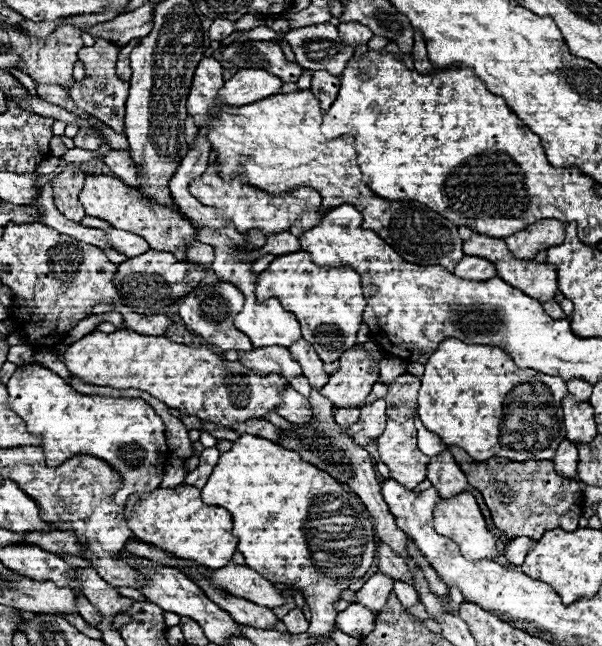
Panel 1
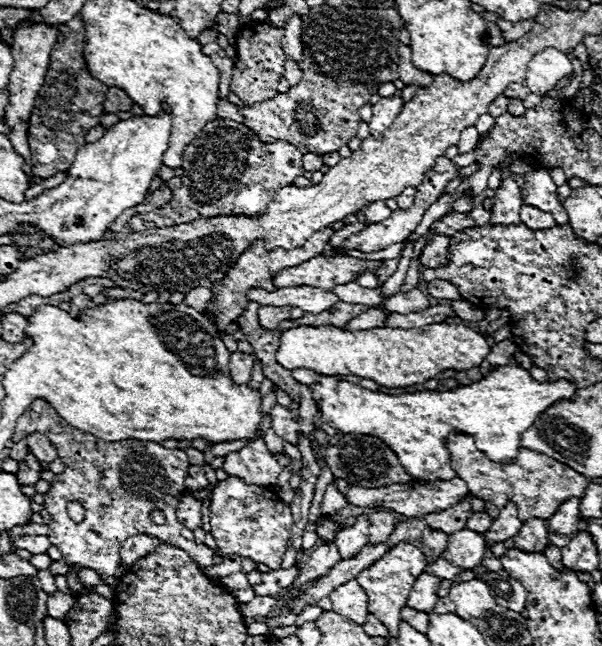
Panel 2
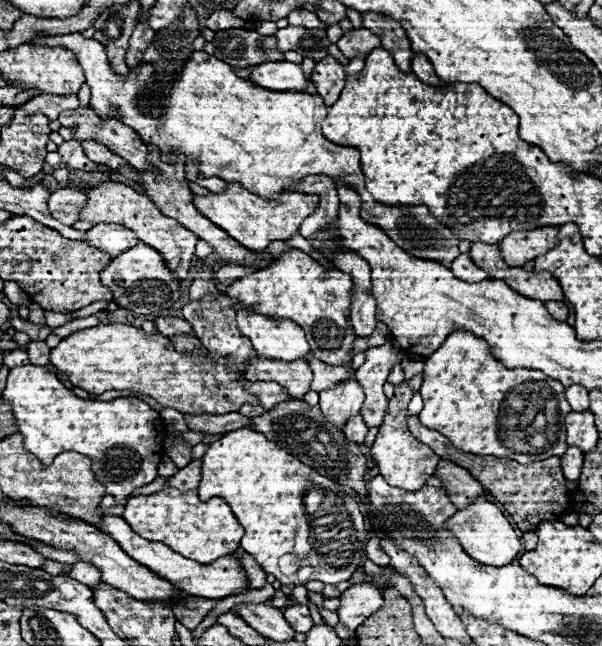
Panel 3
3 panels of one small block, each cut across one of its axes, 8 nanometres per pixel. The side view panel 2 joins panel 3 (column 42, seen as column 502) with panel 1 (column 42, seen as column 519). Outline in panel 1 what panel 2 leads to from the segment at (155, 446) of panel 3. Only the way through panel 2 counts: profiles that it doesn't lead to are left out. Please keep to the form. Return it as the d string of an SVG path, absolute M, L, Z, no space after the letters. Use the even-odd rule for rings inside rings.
M38 364L18 366L18 370L8 380L6 388L10 394L10 400L8 400L10 408L24 420L28 432L42 440L40 448L44 450L48 466L60 466L64 460L78 454L90 454L104 460L120 476L122 486L120 490L116 490L116 496L114 496L114 502L118 506L124 506L130 494L154 492L160 486L164 476L164 466L168 462L168 446L164 436L166 426L162 424L160 416L156 416L152 406L146 404L142 398L84 396L84 394L78 394L74 388L70 388L58 374Z

